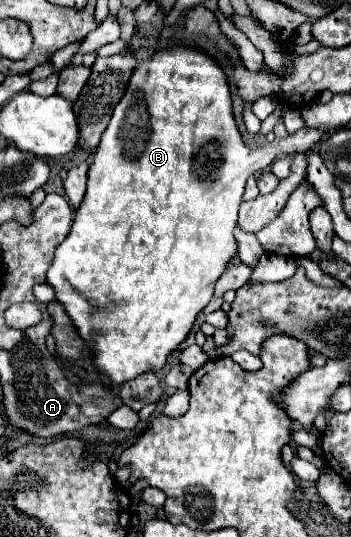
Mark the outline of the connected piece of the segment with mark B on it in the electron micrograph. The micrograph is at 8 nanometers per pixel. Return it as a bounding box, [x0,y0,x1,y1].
[46,46,326,388]

